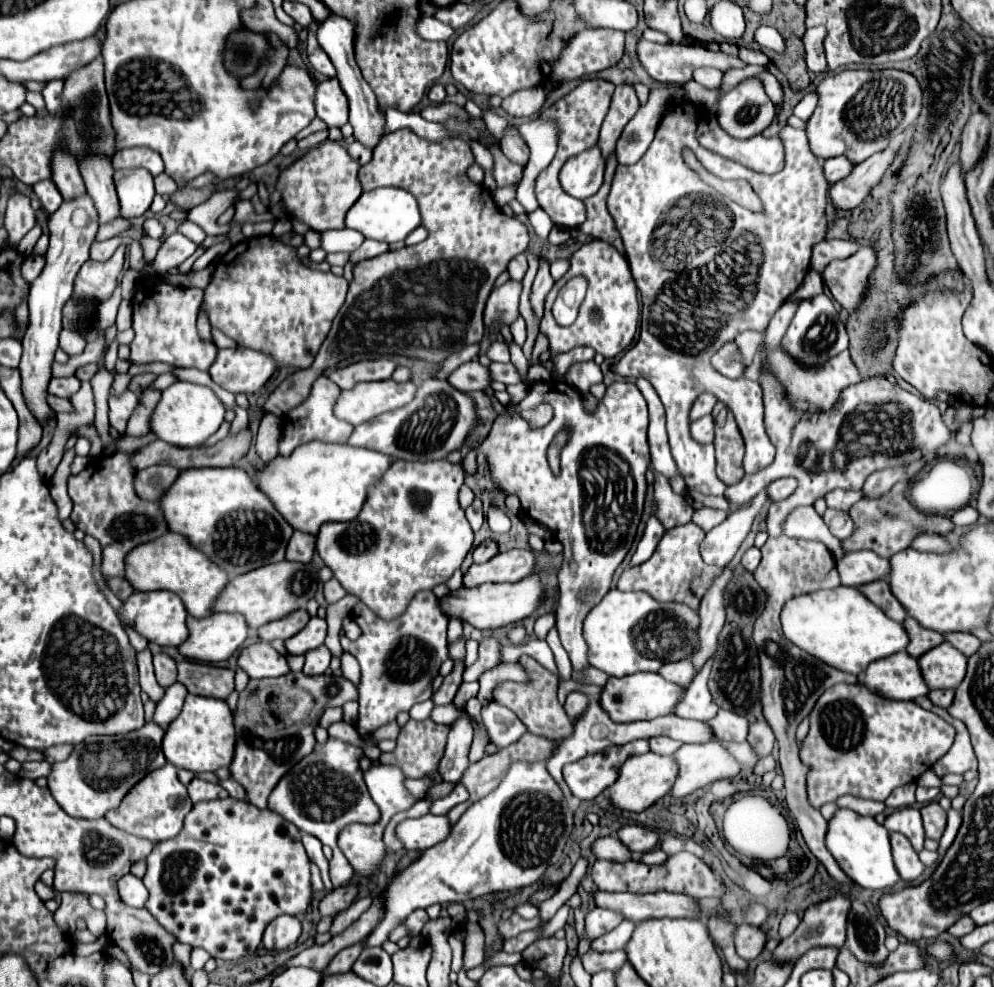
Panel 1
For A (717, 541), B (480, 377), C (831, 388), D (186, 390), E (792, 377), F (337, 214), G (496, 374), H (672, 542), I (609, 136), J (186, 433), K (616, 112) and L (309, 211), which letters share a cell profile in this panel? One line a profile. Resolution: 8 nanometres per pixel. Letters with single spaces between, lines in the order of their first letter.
A
B
C E
D J
F L
G
H
I K

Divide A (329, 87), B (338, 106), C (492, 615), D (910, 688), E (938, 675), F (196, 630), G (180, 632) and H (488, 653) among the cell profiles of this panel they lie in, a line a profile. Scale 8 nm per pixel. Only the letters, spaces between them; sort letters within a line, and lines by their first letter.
A B
C
D
E
F
G
H

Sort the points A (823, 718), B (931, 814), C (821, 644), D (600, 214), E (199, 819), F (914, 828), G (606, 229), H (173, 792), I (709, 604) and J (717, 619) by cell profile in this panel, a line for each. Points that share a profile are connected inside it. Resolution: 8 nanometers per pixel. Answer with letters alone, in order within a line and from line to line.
A
B
C
D G
E
F
H
I J

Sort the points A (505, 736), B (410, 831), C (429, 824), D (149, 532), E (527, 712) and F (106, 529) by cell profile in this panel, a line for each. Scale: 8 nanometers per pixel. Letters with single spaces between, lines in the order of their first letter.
A
B C
D F
E

